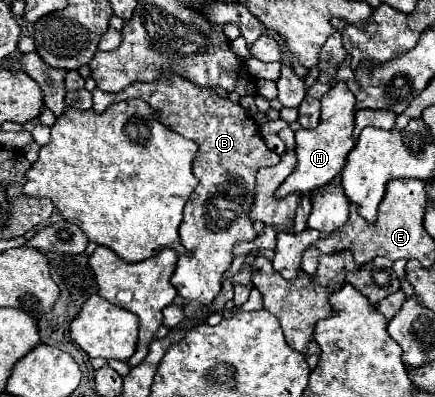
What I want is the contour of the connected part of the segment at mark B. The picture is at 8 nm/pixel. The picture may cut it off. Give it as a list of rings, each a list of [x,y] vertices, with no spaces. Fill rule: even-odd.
[[[170,76],[148,84],[132,84],[116,94],[94,88],[92,108],[102,113],[110,104],[132,98],[142,98],[148,102],[166,126],[198,144],[194,158],[194,176],[198,178],[198,186],[184,206],[184,220],[180,224],[180,242],[192,257],[179,256],[172,276],[174,288],[186,300],[184,322],[180,328],[192,328],[212,314],[208,312],[208,306],[212,306],[222,292],[222,276],[232,266],[234,244],[252,242],[256,238],[248,218],[256,172],[262,166],[276,166],[280,156],[264,144],[256,122],[246,116],[240,104],[232,104],[228,98],[220,98],[214,90],[202,90],[180,76]],[[210,206],[218,210],[232,210],[236,214],[210,214]]]

